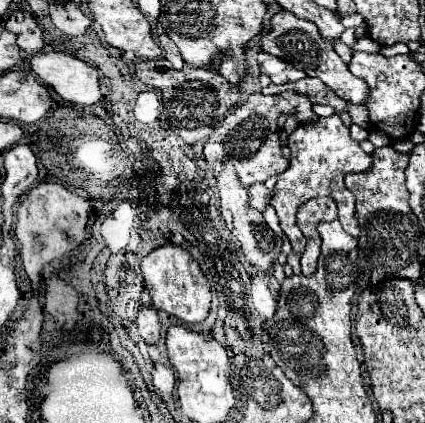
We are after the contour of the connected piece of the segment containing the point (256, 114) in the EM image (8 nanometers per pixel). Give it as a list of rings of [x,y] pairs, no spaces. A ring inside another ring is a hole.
[[[296,90],[282,92],[278,96],[264,96],[264,94],[250,94],[242,104],[232,108],[222,122],[216,126],[212,136],[204,146],[204,160],[210,166],[222,164],[222,160],[230,160],[236,168],[236,174],[244,186],[264,182],[270,176],[278,176],[288,168],[288,160],[282,156],[280,150],[280,116],[294,116],[300,124],[314,124],[318,120],[316,112],[312,110],[312,102],[306,94],[298,94]]]

